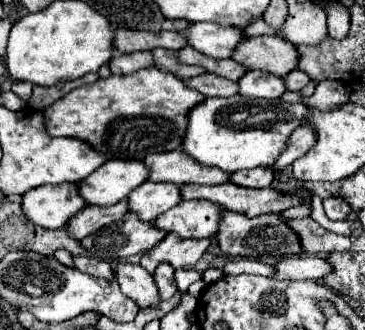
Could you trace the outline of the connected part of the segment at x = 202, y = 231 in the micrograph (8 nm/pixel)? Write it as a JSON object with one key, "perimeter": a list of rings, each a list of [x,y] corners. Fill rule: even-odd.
{"perimeter":[[[181,201],[155,219],[155,225],[167,233],[179,233],[183,239],[213,237],[225,211],[213,201]]]}

